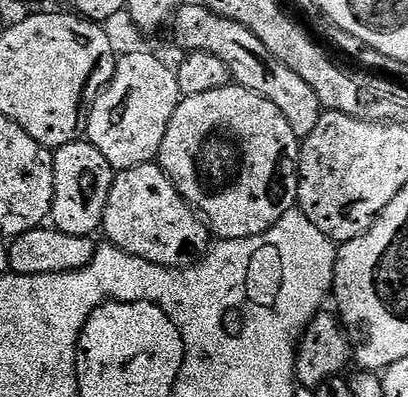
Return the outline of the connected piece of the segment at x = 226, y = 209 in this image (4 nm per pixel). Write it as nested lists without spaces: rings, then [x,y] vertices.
[[[229,83],[220,89],[185,96],[181,100],[170,119],[170,127],[166,127],[166,139],[162,139],[158,164],[181,197],[203,214],[213,230],[221,229],[223,236],[230,241],[257,237],[274,227],[282,215],[298,205],[298,162],[302,141],[299,136],[296,138],[292,129],[295,129],[293,122],[282,115],[270,99]]]

